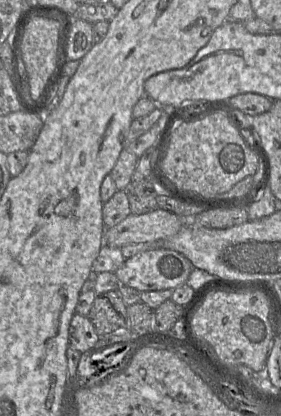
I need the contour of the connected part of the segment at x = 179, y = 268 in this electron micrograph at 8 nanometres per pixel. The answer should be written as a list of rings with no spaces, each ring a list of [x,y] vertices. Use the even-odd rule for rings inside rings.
[[[159,248],[126,259],[114,273],[121,284],[143,292],[175,289],[187,282],[194,268],[183,254]]]

